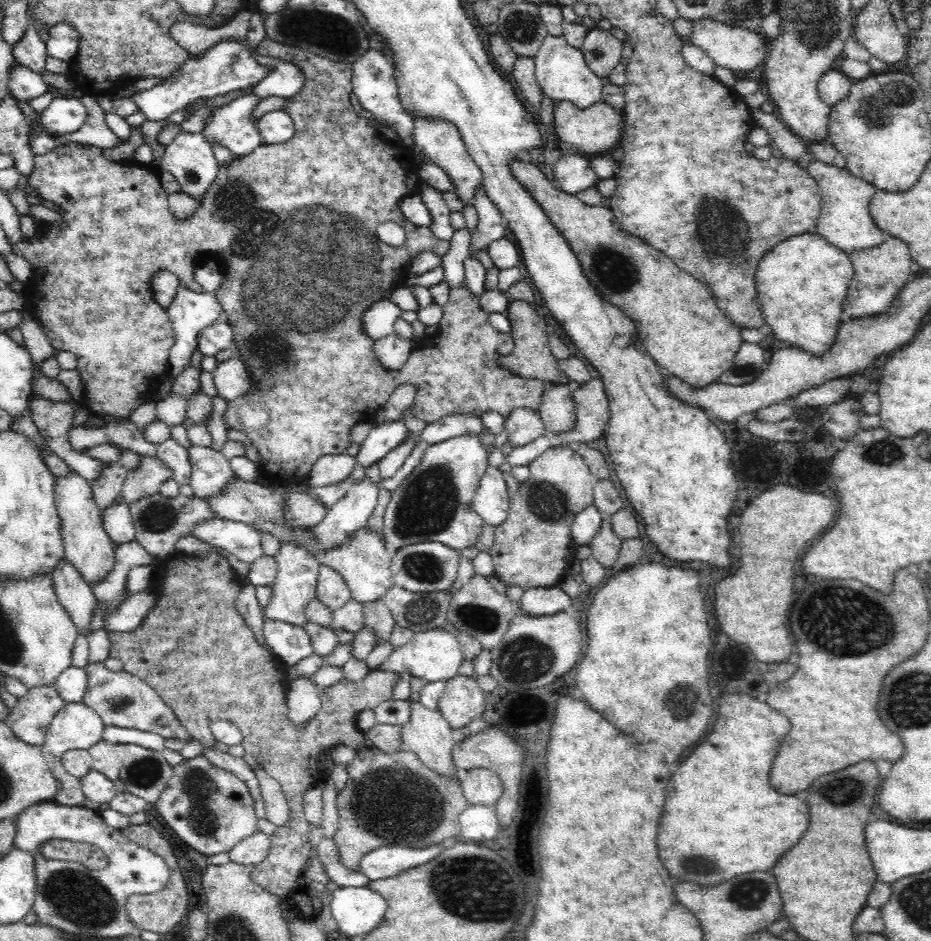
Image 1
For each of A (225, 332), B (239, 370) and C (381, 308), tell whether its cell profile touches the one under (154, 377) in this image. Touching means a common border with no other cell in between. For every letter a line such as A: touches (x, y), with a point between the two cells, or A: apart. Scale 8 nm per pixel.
A: touches (232, 332)
B: touches (249, 380)
C: touches (361, 315)

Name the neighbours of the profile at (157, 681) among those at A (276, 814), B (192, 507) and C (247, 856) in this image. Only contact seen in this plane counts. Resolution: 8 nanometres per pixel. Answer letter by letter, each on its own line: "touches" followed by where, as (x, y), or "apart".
A: touches (281, 791)
B: touches (168, 557)
C: touches (265, 856)

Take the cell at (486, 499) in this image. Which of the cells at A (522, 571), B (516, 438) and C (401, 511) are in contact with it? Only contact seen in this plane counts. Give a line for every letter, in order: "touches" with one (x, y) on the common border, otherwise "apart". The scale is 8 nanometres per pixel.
A: touches (507, 513)
B: apart
C: touches (475, 493)

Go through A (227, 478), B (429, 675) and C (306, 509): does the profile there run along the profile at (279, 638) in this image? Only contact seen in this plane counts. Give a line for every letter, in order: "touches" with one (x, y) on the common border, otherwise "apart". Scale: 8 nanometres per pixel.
A: apart
B: apart
C: apart

